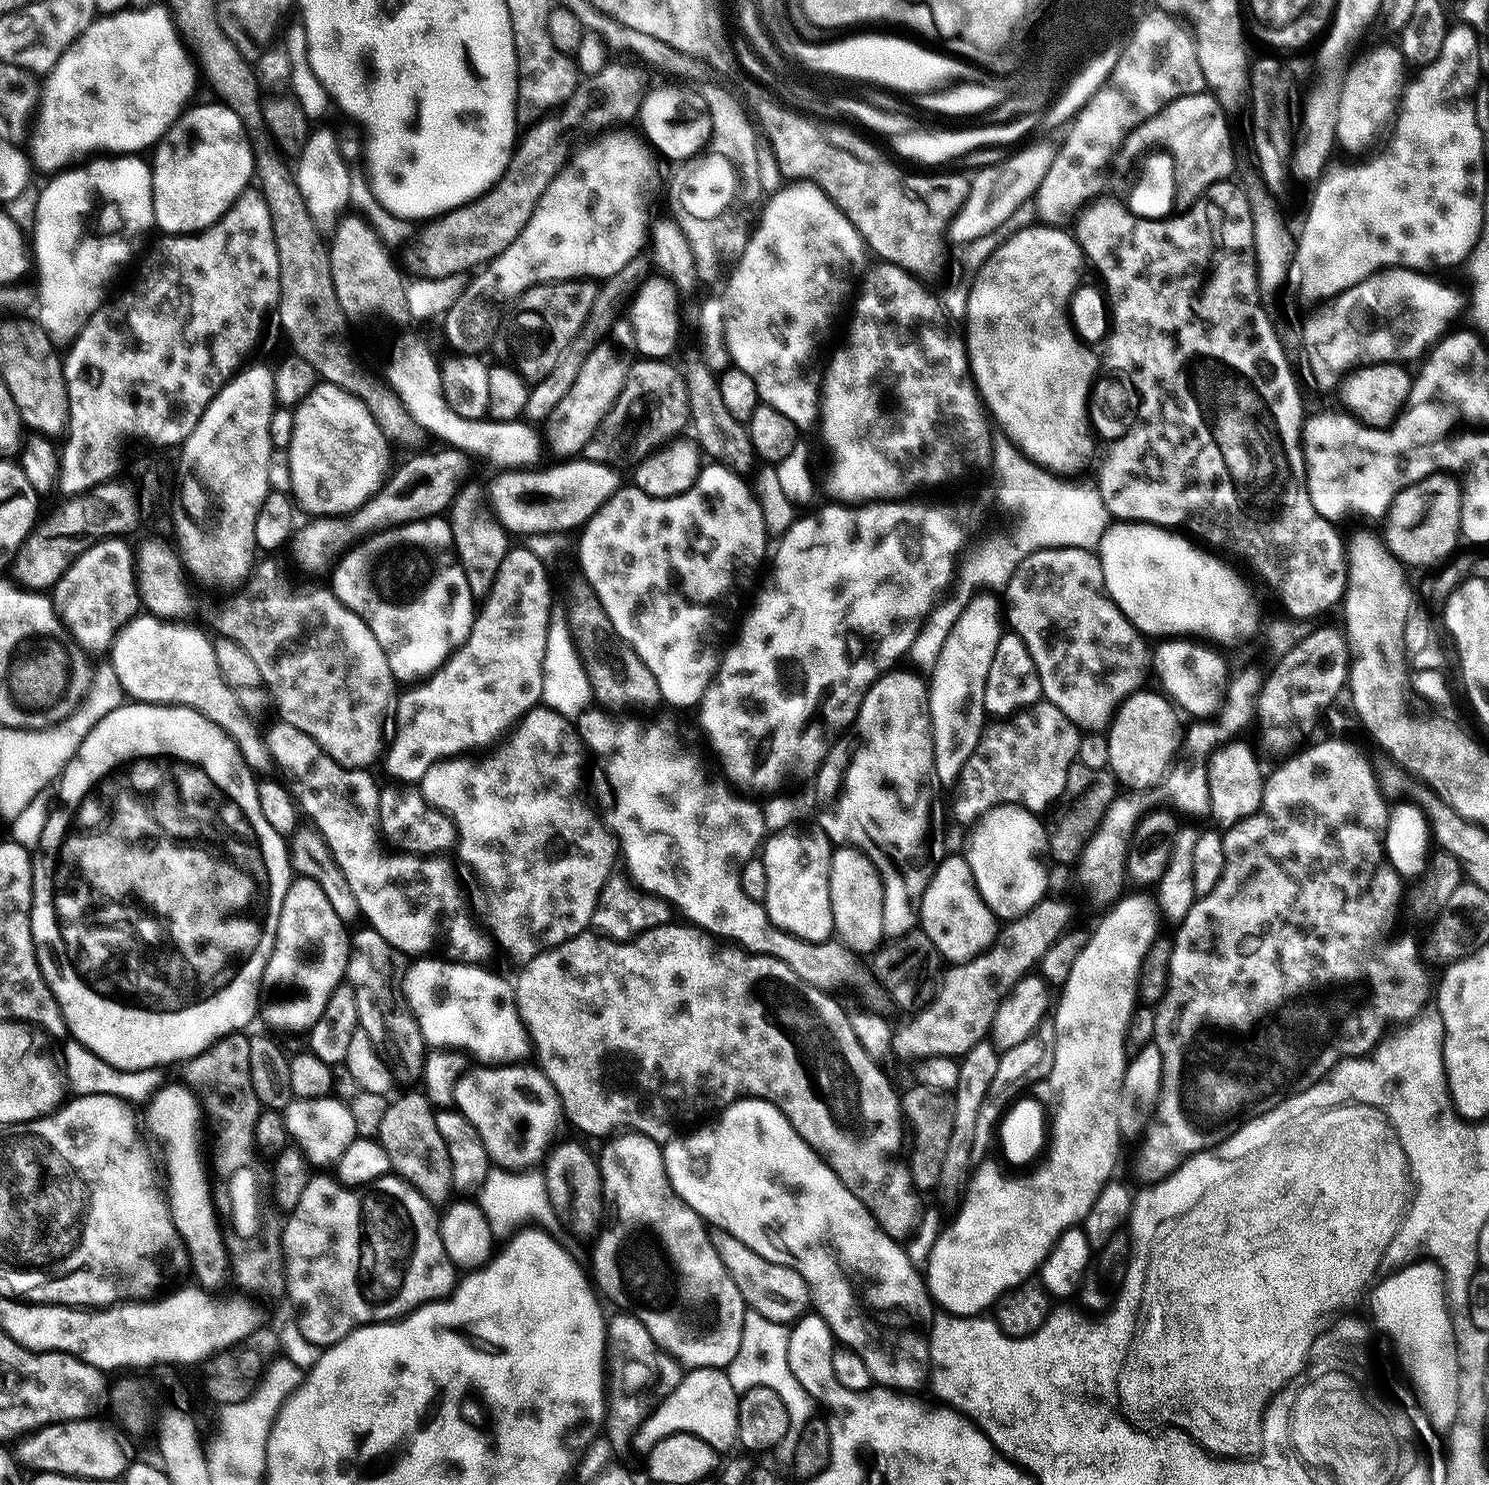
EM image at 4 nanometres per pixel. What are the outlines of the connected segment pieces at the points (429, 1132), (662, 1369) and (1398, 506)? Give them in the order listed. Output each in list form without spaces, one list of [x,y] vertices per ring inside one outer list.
[[[423,1091],[404,1092],[397,1100],[389,1099],[378,1139],[390,1154],[392,1172],[413,1184],[432,1205],[443,1205],[453,1195],[450,1154],[438,1130],[434,1105]]]
[[[620,1310],[616,1312],[617,1316],[607,1321],[608,1338],[611,1347],[616,1347],[616,1369],[611,1369],[610,1372],[610,1399],[608,1401],[608,1415],[606,1417],[606,1436],[608,1432],[608,1440],[614,1447],[625,1447],[626,1441],[635,1432],[641,1421],[645,1416],[669,1396],[672,1391],[678,1386],[678,1382],[682,1382],[685,1369],[682,1367],[680,1361],[676,1360],[671,1353],[667,1352],[665,1348],[660,1347],[660,1344],[650,1334],[650,1330],[627,1310]]]
[[[1447,471],[1433,472],[1431,476],[1422,478],[1417,484],[1411,484],[1409,488],[1403,488],[1396,493],[1395,502],[1389,508],[1386,523],[1383,525],[1385,528],[1384,532],[1382,531],[1382,539],[1401,564],[1405,566],[1413,564],[1416,568],[1422,567],[1423,564],[1439,565],[1457,551],[1456,543],[1460,540],[1460,516],[1465,515],[1464,493],[1461,481],[1459,483],[1452,476],[1455,475]]]

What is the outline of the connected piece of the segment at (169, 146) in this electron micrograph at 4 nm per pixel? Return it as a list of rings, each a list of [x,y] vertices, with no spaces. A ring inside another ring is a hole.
[[[215,103],[189,107],[151,153],[155,227],[161,228],[161,233],[187,234],[208,228],[253,183],[254,145],[248,141],[250,132],[226,103]]]

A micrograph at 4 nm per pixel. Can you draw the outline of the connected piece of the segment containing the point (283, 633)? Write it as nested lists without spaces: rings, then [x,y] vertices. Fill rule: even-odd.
[[[276,558],[264,559],[268,560],[261,559],[253,567],[233,596],[226,597],[221,604],[212,600],[205,602],[207,627],[213,633],[216,631],[217,637],[232,640],[254,658],[254,666],[260,668],[263,687],[267,689],[271,703],[276,703],[283,723],[302,730],[302,734],[310,734],[310,738],[314,738],[314,742],[318,742],[318,746],[322,746],[322,750],[344,768],[367,769],[367,764],[381,759],[386,748],[384,723],[387,720],[389,723],[390,709],[398,692],[398,681],[392,675],[390,662],[386,662],[386,654],[378,638],[374,638],[374,630],[370,630],[354,610],[347,608],[331,587],[295,584],[284,573],[283,566],[272,560]],[[264,644],[300,644],[300,648],[264,660]]]

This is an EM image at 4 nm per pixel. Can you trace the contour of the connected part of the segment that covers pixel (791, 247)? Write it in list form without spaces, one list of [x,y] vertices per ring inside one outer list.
[[[788,182],[777,189],[776,192],[771,193],[767,197],[768,205],[764,208],[764,213],[759,213],[758,223],[752,229],[752,236],[748,240],[748,246],[744,251],[742,258],[730,274],[730,281],[732,280],[732,296],[736,300],[744,300],[744,312],[738,312],[734,316],[732,322],[729,321],[726,326],[726,339],[728,346],[728,353],[731,356],[731,363],[735,367],[740,368],[746,374],[750,374],[750,378],[754,378],[754,384],[758,390],[761,401],[763,403],[774,406],[774,410],[778,410],[782,414],[786,414],[786,418],[790,418],[790,422],[794,422],[796,427],[801,430],[807,428],[817,427],[818,421],[821,419],[821,404],[822,392],[816,384],[812,381],[812,355],[820,348],[820,343],[824,340],[824,335],[832,328],[832,323],[836,320],[836,315],[840,312],[840,307],[844,304],[844,299],[848,295],[851,297],[854,292],[854,285],[858,278],[865,275],[866,269],[869,267],[870,249],[864,243],[862,237],[858,234],[858,230],[849,222],[844,214],[836,209],[836,205],[821,188],[814,184],[807,182]]]

